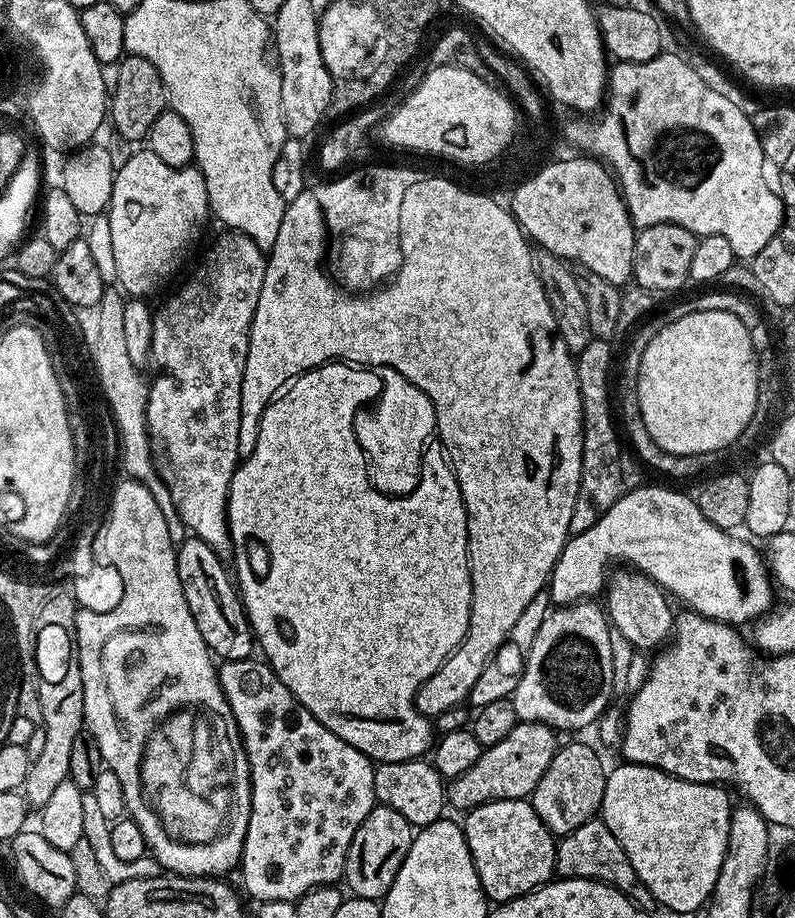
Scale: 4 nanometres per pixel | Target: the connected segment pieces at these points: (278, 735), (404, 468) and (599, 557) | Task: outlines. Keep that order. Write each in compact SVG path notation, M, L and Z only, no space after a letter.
M263 659L223 661L218 675L244 743L252 783L250 826L246 826L244 853L238 865L238 873L244 879L243 891L248 891L256 902L297 901L310 890L335 885L344 875L346 854L358 826L362 826L366 814L377 805L373 761L354 750L350 742L342 742L338 734L326 730L306 706L296 701Z
M393 368L375 369L382 376L382 408L380 416L362 416L360 420L348 420L348 432L352 432L352 444L356 444L356 452L360 452L360 460L364 460L364 480L368 480L368 488L376 492L376 496L384 496L384 500L412 500L416 492L420 492L420 467L424 450L428 447L436 432L436 415L434 406L418 386L414 386L402 374L398 374Z
M648 487L625 491L590 530L572 536L564 545L546 585L553 605L599 597L605 591L610 569L627 566L646 574L665 593L676 595L691 611L724 624L747 625L773 607L774 581L761 549L759 552L747 544L752 542L743 535L714 526L702 514L699 503L686 493Z

